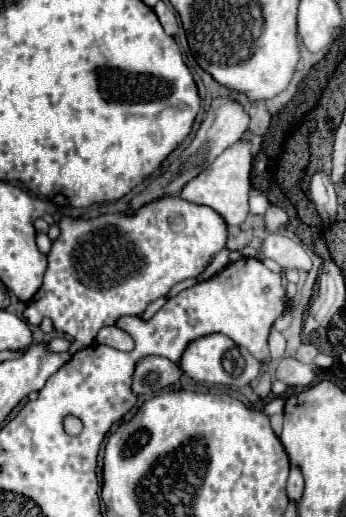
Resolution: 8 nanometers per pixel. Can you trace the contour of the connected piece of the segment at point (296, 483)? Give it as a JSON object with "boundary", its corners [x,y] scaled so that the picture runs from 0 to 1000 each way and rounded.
{"boundary":[[[841,903],[841,915],[835,915],[835,930],[829,930],[829,957],[841,969],[864,969],[870,957],[876,957],[876,919],[870,919],[870,907],[864,903]]]}

